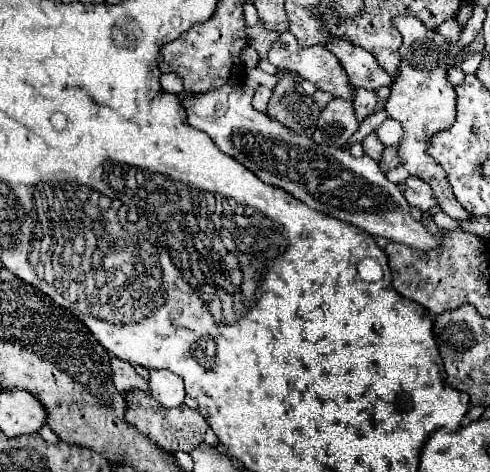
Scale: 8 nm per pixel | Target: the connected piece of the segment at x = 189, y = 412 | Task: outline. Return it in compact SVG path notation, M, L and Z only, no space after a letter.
M140 389L126 393L124 399L126 399L126 421L132 423L148 439L152 439L158 447L162 447L170 453L174 453L174 451L190 453L200 443L208 443L208 445L220 443L216 433L208 425L208 421L198 413L198 409L188 409L186 405L180 405L174 409L164 409L160 403L156 403L152 397L148 397L146 391L140 391Z

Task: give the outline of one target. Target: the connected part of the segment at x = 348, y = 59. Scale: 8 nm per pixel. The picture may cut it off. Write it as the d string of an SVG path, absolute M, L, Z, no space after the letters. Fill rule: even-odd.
M344 39L328 43L326 47L332 53L336 53L336 57L340 59L354 89L358 89L358 87L380 89L380 87L390 87L394 83L392 75L386 73L384 69L380 69L380 65L376 63L376 57L370 51L356 47Z

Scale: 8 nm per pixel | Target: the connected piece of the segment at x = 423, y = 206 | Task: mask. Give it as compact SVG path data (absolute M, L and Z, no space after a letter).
M408 177L406 179L404 197L410 205L418 207L420 211L428 211L428 209L436 207L436 197L432 193L432 187L426 181L422 181L420 177Z

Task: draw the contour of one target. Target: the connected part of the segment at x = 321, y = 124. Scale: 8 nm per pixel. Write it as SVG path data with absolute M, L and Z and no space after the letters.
M332 99L322 109L318 119L318 129L312 135L312 139L316 143L344 147L348 139L356 133L356 129L358 129L358 117L354 113L352 101Z

